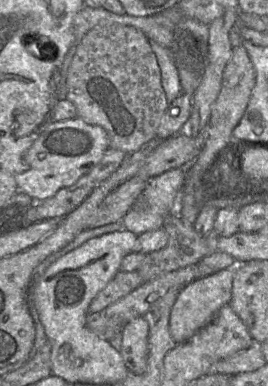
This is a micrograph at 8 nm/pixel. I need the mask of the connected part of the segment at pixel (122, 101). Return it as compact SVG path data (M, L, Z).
M113 24L109 26L97 26L91 29L81 40L77 47L76 53L70 63L67 74L67 100L72 102L77 110L77 117L88 124L102 127L109 139L109 148L117 149L131 154L142 148L149 141L156 138L156 130L160 124L161 118L168 108L169 102L166 98L165 92L161 83L161 70L157 61L157 57L153 52L148 38L143 32L132 27L120 24Z

